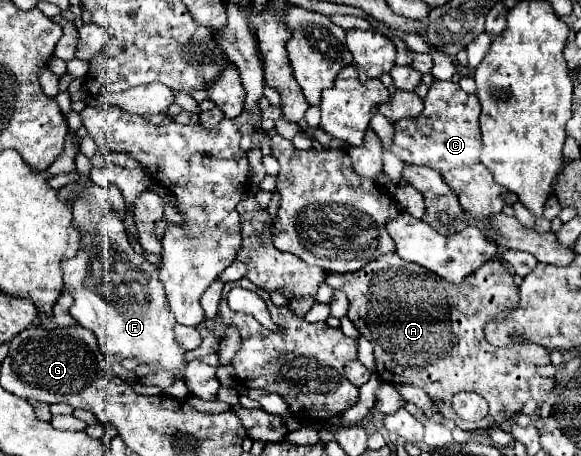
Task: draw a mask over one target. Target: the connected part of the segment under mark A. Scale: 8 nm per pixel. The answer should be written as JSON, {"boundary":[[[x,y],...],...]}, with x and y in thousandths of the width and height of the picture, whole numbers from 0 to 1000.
{"boundary":[[[671,553],[620,596],[568,601],[561,623],[599,649],[599,697],[640,750],[647,820],[661,838],[733,851],[747,886],[775,886],[778,868],[795,855],[819,860],[847,890],[847,912],[861,912],[867,890],[867,921],[881,917],[905,877],[929,877],[957,851],[957,829],[933,829],[919,816],[919,803],[947,798],[940,763],[912,750],[857,763],[833,741],[840,702],[885,680],[895,658],[895,636],[861,570],[843,570],[795,623],[778,623]]]}

